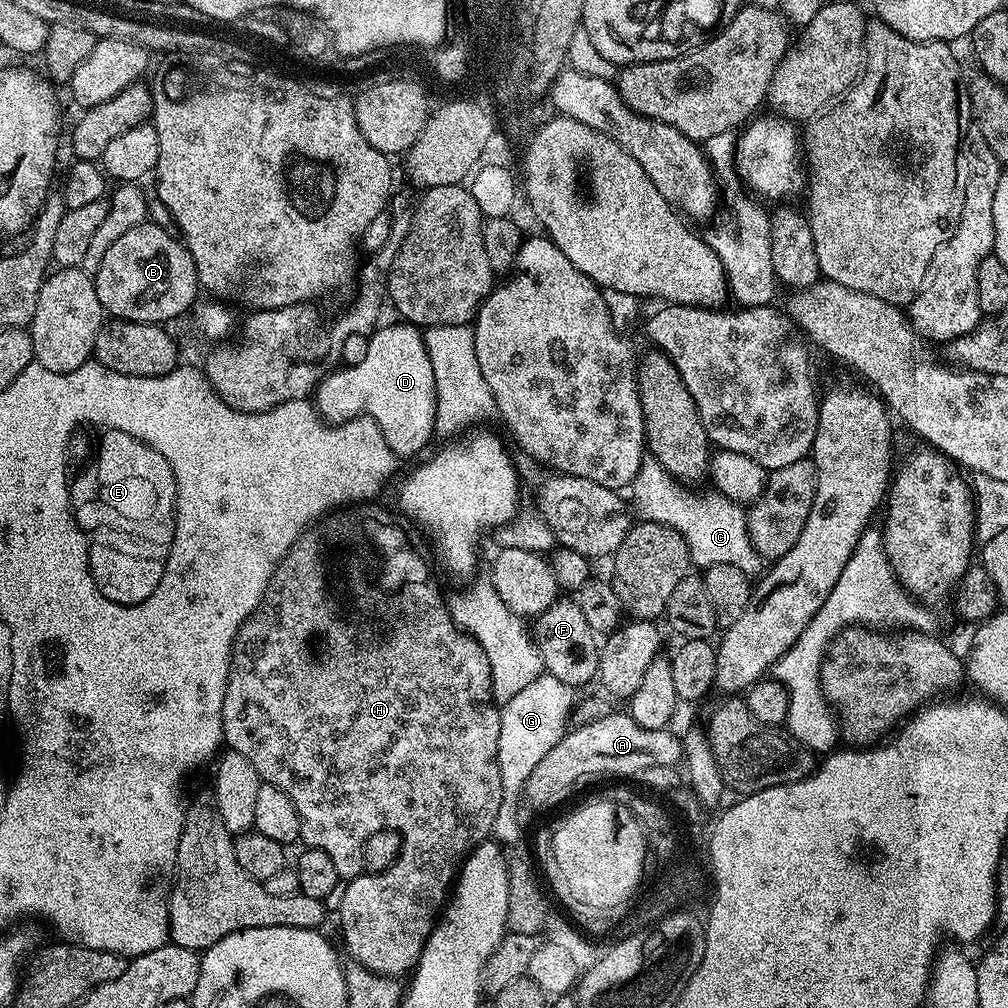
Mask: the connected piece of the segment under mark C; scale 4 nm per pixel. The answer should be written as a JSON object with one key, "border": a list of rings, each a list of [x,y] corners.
{"border":[[[645,458],[640,463],[638,474],[632,479],[630,485],[631,492],[632,500],[630,496],[630,504],[634,509],[635,515],[641,521],[662,523],[676,530],[685,539],[686,546],[689,550],[689,558],[696,568],[698,566],[697,569],[703,570],[710,566],[718,566],[719,564],[738,566],[738,570],[745,572],[749,578],[755,577],[761,571],[760,564],[762,565],[762,557],[752,549],[745,509],[730,498],[726,498],[723,494],[715,490],[708,490],[705,496],[695,496],[692,493],[695,491],[681,486],[657,460],[651,458]]]}

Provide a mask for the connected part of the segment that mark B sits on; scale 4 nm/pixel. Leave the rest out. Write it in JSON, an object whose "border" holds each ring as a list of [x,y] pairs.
{"border":[[[152,223],[126,230],[106,250],[106,258],[102,258],[94,279],[98,302],[109,317],[164,326],[169,323],[167,320],[178,319],[192,303],[197,303],[196,292],[201,291],[201,286],[194,258],[183,239],[172,237],[162,225]]]}

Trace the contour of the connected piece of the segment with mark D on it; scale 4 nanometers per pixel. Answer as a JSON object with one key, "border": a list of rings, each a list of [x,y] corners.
{"border":[[[407,322],[377,327],[367,337],[364,357],[349,368],[330,371],[315,389],[320,419],[335,426],[367,414],[378,426],[390,450],[398,458],[412,456],[433,438],[435,426],[435,378],[432,360],[419,327]]]}

